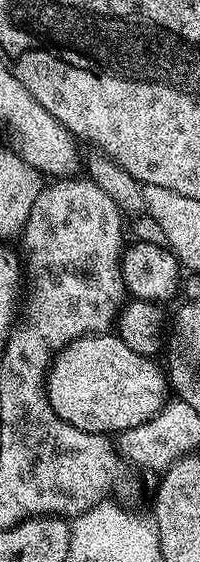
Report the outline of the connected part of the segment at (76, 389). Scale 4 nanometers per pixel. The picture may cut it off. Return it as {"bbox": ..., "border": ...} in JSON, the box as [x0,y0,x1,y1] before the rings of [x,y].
{"bbox":[47,333,169,436],"border":[[[118,333],[86,334],[83,338],[70,342],[51,361],[51,368],[47,372],[47,399],[53,412],[57,412],[61,420],[73,424],[73,428],[94,434],[118,436],[124,430],[137,428],[137,424],[149,420],[169,401],[169,379],[164,367],[160,363],[158,366],[155,361],[154,357],[133,352],[129,344],[119,339]]]}

